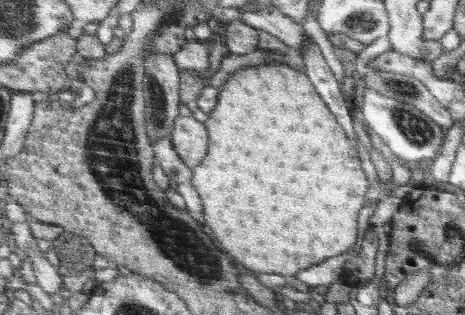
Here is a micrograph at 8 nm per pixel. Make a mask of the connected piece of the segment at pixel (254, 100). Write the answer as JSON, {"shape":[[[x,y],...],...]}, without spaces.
{"shape":[[[287,64],[247,66],[239,71],[231,73],[226,82],[220,88],[218,100],[215,107],[208,113],[205,121],[208,129],[208,137],[212,140],[212,152],[208,152],[208,160],[203,160],[200,168],[194,168],[192,176],[192,186],[198,190],[202,204],[204,204],[204,220],[212,234],[220,240],[220,244],[238,260],[244,262],[246,268],[252,268],[256,272],[266,272],[266,274],[281,274],[286,278],[292,278],[297,272],[310,268],[315,264],[320,264],[327,258],[338,256],[349,250],[358,238],[358,210],[364,206],[366,190],[368,190],[368,178],[360,166],[360,160],[350,146],[348,136],[344,134],[342,126],[336,122],[336,118],[330,114],[326,108],[327,104],[322,102],[318,96],[315,86],[310,84],[306,74],[289,67]]]}

